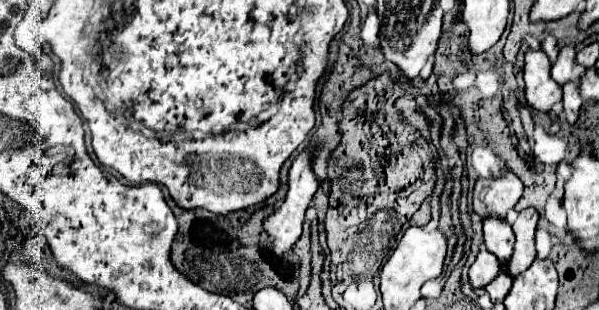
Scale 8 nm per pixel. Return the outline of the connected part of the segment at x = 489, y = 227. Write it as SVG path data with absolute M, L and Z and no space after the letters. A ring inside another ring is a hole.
M487 218L487 220L483 220L483 232L485 232L487 250L497 256L501 270L505 274L509 274L507 262L513 254L513 244L515 244L515 234L513 234L509 222L499 222L499 218Z

